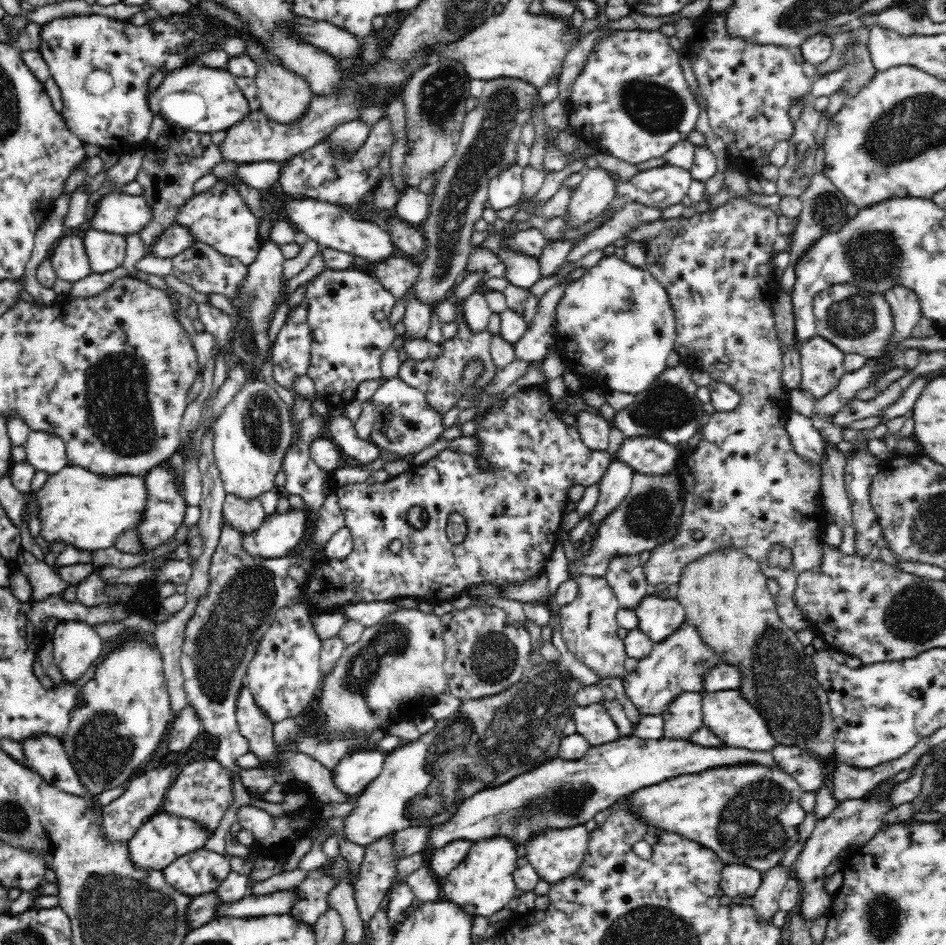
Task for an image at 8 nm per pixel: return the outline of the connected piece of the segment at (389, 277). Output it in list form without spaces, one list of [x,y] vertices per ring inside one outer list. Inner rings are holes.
[[[394,256],[387,258],[384,262],[372,265],[371,270],[363,268],[360,264],[360,270],[363,269],[373,274],[394,296],[394,306],[389,317],[392,326],[403,320],[405,315],[404,294],[418,280],[421,269],[420,260],[421,258]]]

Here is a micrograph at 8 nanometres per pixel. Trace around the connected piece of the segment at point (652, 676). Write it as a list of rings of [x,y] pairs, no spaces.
[[[684,623],[674,635],[661,643],[654,643],[646,658],[638,660],[635,670],[626,672],[622,678],[626,696],[632,700],[641,716],[663,715],[668,705],[682,692],[703,692],[704,672],[720,664],[714,651],[702,643],[698,631]]]

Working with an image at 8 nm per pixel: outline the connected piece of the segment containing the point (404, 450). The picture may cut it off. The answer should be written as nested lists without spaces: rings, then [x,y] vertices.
[[[398,374],[385,379],[372,396],[374,402],[374,422],[370,442],[381,450],[398,452],[398,455],[418,455],[434,445],[439,434],[445,430],[440,413],[428,405],[425,392],[408,386]]]

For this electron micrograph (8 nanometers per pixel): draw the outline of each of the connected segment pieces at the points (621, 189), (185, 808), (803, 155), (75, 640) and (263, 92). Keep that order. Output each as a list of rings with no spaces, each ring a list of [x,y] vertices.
[[[662,165],[640,171],[628,182],[616,182],[617,196],[629,197],[636,204],[645,204],[646,206],[653,206],[660,209],[670,207],[673,204],[678,204],[687,195],[690,183],[693,178],[691,172],[685,168],[680,168],[674,165]]]
[[[201,760],[188,763],[181,768],[176,780],[168,789],[161,810],[191,818],[200,828],[208,828],[211,837],[220,826],[219,821],[224,817],[226,808],[232,800],[231,786],[232,780],[228,770],[218,761]]]
[[[811,94],[805,95],[802,102],[804,110],[800,118],[793,122],[794,134],[789,138],[790,150],[786,164],[779,168],[777,178],[777,193],[782,197],[799,197],[808,188],[815,175],[816,129],[820,122],[821,112],[814,109],[814,98]]]
[[[76,619],[58,621],[51,638],[54,662],[68,680],[68,685],[76,682],[76,678],[80,678],[92,666],[92,663],[102,656],[102,651],[108,648],[108,644],[102,641],[93,625]]]
[[[243,36],[246,52],[254,62],[257,62],[257,75],[255,76],[256,85],[258,86],[258,97],[260,98],[261,108],[268,119],[278,124],[292,124],[301,119],[312,106],[313,93],[310,91],[309,85],[296,75],[267,59],[266,53],[262,45],[256,40]]]

